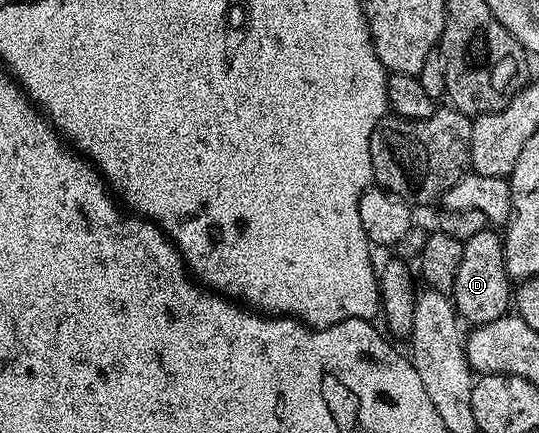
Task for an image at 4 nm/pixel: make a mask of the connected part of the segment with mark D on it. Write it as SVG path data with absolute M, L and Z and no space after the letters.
M492 230L475 233L475 237L463 243L463 257L459 261L458 271L455 272L451 300L458 316L465 323L469 322L469 325L495 321L503 317L511 307L511 280L505 264L505 240Z

